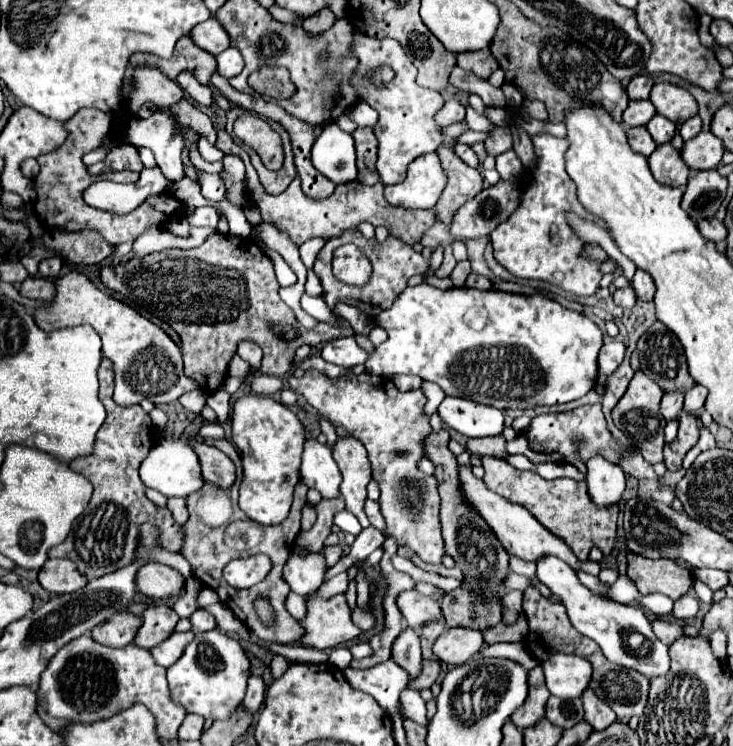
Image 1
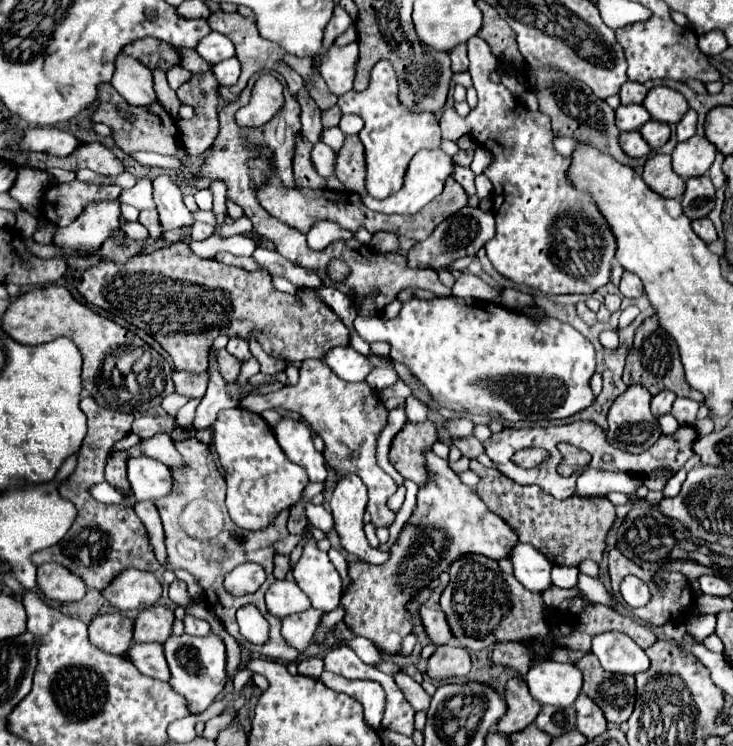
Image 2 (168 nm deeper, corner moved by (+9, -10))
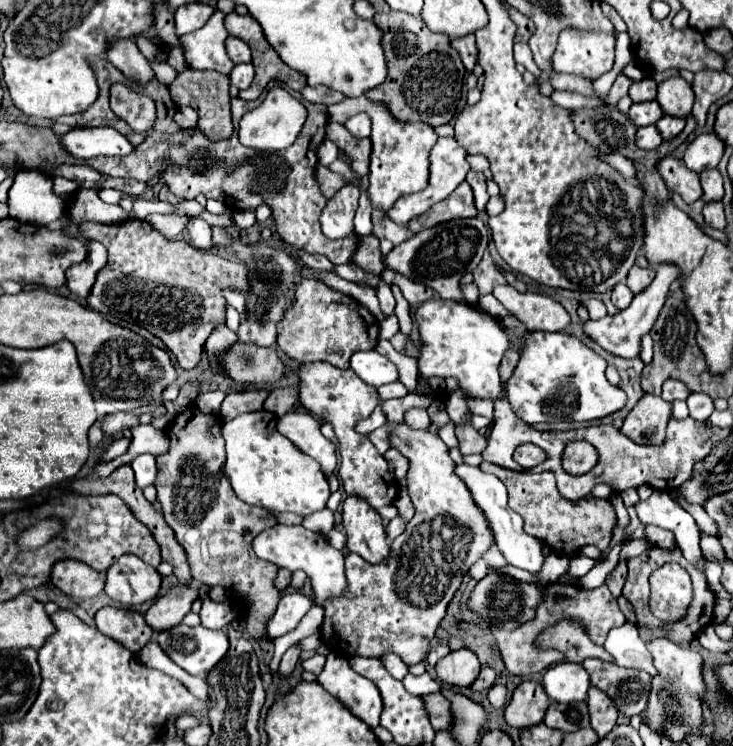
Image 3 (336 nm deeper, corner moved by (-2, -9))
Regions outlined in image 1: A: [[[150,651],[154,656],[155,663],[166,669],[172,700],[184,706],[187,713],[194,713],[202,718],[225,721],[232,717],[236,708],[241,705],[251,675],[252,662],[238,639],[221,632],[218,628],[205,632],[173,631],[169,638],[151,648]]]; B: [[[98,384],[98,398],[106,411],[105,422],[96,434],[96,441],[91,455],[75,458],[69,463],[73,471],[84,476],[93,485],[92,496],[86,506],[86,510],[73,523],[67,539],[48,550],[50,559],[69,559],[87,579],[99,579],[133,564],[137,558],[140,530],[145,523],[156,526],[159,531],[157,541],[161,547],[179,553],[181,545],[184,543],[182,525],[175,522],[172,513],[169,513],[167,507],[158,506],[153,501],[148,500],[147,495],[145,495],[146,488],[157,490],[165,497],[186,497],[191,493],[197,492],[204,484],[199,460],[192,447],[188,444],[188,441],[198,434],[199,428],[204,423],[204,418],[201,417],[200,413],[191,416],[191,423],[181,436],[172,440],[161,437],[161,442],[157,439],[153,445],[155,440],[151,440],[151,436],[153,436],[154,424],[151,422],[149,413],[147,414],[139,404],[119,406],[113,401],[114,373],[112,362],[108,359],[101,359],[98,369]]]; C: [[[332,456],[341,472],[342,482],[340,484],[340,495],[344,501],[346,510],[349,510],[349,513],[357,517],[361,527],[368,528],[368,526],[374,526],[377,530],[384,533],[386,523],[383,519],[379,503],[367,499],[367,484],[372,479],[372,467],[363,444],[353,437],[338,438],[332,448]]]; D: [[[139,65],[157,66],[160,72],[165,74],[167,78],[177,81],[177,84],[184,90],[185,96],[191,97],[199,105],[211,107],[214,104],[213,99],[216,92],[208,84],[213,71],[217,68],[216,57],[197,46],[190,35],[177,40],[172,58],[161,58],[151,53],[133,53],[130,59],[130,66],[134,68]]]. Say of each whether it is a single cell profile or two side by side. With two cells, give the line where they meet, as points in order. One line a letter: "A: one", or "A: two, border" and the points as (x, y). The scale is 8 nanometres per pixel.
A: two, border (194, 632), (193, 637), (186, 644), (179, 657), (166, 669)
B: two, border (154, 445), (139, 464), (139, 477), (146, 487)
C: two, border (367, 499), (363, 504), (363, 511), (372, 525)
D: two, border (176, 80), (176, 76), (183, 69), (187, 69), (199, 82), (207, 86)

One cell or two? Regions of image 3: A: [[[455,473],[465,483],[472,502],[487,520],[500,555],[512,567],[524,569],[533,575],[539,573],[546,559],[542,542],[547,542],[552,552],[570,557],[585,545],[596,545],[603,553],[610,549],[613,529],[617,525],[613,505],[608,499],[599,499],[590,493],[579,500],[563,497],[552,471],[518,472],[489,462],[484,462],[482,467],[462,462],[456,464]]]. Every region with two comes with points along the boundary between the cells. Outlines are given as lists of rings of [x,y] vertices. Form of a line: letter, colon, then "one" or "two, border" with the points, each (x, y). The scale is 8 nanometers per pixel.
A: two, border (482, 466), (504, 485), (507, 504), (522, 519), (523, 528), (541, 542)

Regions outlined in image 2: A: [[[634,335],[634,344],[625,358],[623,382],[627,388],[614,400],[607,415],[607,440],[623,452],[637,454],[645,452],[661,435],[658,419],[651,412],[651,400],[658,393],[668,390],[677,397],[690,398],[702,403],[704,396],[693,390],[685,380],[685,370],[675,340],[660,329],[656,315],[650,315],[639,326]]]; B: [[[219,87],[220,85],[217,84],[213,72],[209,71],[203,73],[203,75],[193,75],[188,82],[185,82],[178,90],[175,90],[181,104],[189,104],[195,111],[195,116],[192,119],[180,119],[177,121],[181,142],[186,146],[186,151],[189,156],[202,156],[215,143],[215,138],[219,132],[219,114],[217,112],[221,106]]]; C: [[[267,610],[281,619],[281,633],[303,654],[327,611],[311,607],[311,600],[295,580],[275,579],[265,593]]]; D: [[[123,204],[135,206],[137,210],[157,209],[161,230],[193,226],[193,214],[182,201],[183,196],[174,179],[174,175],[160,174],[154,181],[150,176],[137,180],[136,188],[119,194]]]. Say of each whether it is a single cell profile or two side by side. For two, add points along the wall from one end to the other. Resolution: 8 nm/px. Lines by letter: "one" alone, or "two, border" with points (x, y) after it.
A: two, border (627, 386), (638, 383), (652, 396)
B: one
C: two, border (311, 607), (288, 614), (281, 619)
D: two, border (153, 181), (152, 201), (155, 208)

